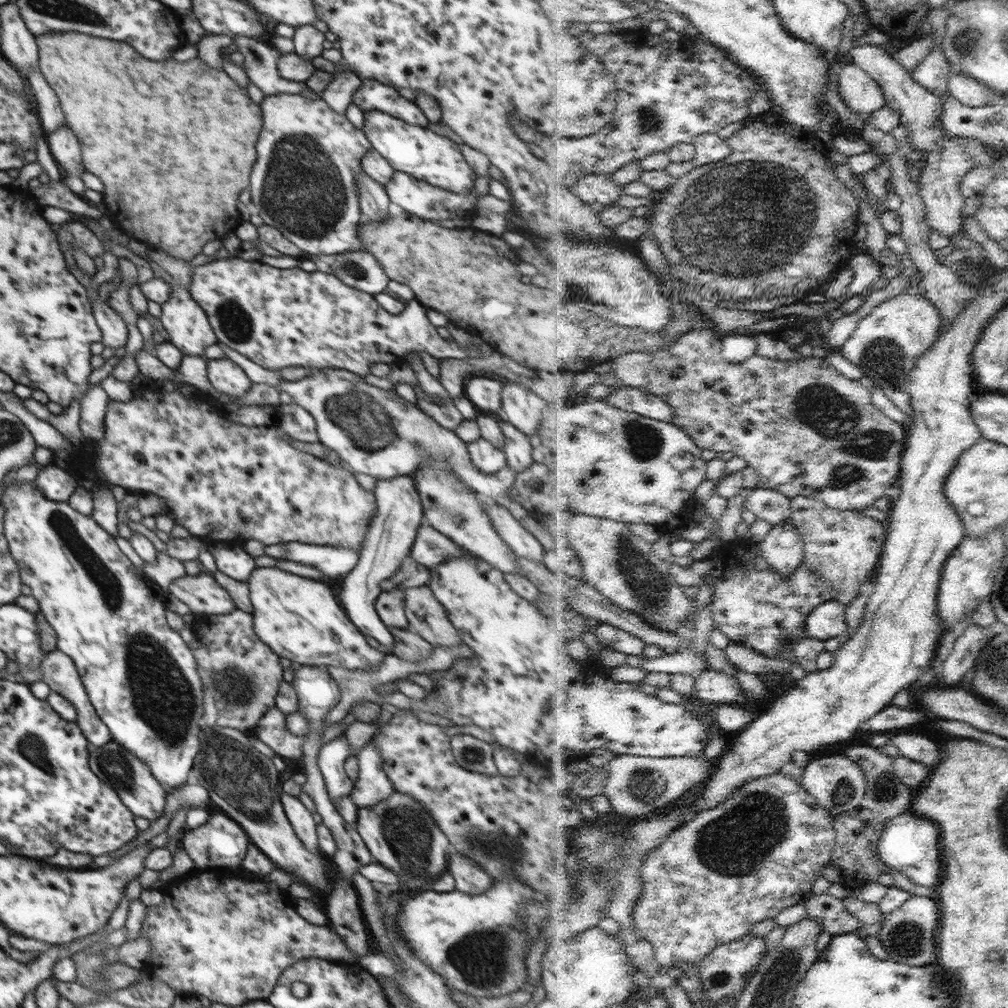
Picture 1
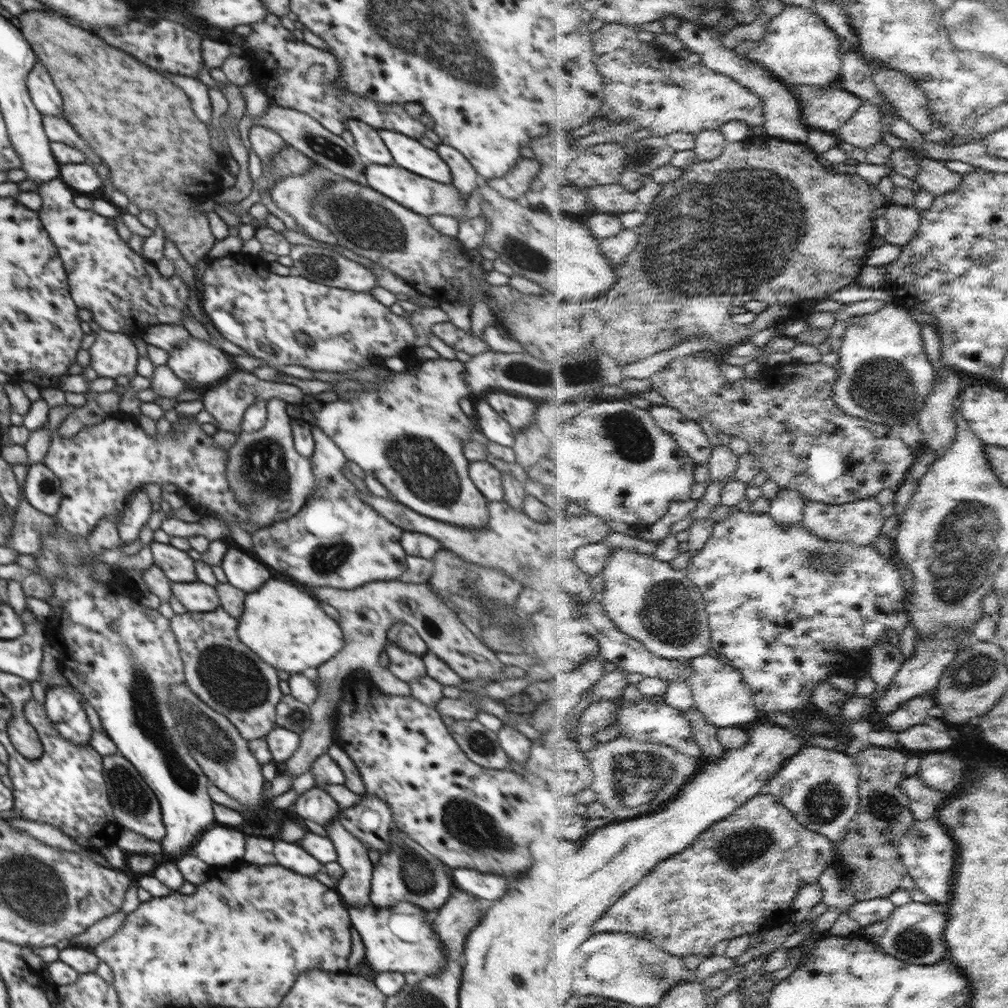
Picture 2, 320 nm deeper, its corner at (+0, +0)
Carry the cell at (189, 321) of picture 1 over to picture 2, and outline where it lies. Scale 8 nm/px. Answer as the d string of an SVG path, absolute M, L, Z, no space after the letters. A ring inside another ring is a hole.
M190 336L184 345L170 351L167 366L185 384L193 382L195 388L208 389L236 370L230 357L216 347L215 342L204 343Z

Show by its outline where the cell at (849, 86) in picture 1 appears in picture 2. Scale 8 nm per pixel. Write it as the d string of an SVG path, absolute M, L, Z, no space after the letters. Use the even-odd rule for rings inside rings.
M842 79L829 86L798 85L793 90L801 100L805 122L811 128L831 132L839 131L847 122L850 122L855 114L862 110L865 101L860 95L848 90L843 85Z

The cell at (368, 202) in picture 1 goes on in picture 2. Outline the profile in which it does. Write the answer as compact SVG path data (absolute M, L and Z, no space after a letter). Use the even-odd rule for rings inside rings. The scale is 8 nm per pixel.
M271 105L259 117L257 124L254 126L267 126L274 132L277 132L288 145L304 153L322 168L328 170L334 177L366 185L367 178L364 174L366 161L362 158L361 154L353 145L349 145L341 136L324 128L320 122L309 114L291 108Z

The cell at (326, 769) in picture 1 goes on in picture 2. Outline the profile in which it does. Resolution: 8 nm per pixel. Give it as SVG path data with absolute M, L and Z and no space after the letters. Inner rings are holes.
M338 815L332 823L325 824L324 828L328 838L334 844L337 859L335 860L343 868L343 875L338 881L337 893L345 906L350 909L360 909L366 904L371 904L370 891L374 865L368 857L369 850L341 825L342 815Z

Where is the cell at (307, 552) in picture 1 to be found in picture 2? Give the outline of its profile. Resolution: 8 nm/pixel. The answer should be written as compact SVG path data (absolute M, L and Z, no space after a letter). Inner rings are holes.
M288 403L287 413L310 423L315 441L315 449L310 457L311 469L317 487L294 516L254 531L251 534L252 546L246 550L247 553L258 558L264 565L292 576L296 582L310 586L354 590L370 582L397 580L407 567L407 554L404 554L404 547L401 545L404 530L374 510L370 503L362 500L354 484L342 473L342 468L347 466L347 458L334 441L318 427L310 409L304 404Z

